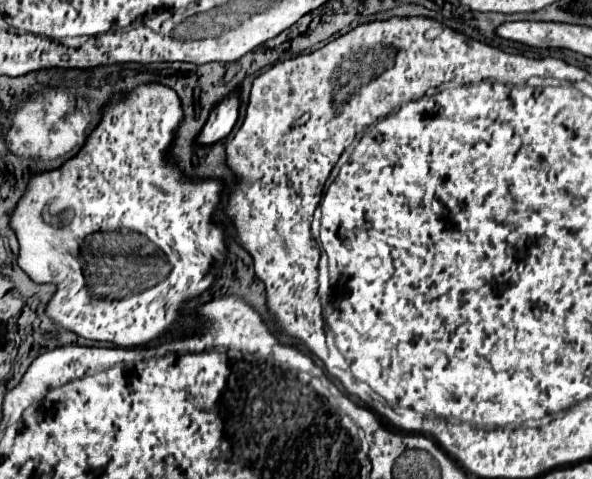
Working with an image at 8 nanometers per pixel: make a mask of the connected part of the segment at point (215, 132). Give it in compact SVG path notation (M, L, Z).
M238 91L230 93L222 103L218 103L212 113L210 119L206 121L206 125L202 127L202 133L198 135L196 145L214 145L222 139L228 137L228 133L232 131L236 119L238 119Z

